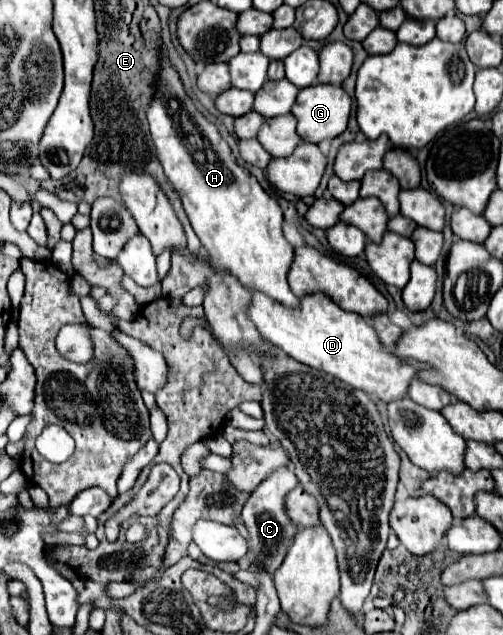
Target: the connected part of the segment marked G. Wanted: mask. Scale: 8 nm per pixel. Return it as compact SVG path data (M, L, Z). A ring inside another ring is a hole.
M311 85L299 91L291 113L297 119L297 133L303 141L319 143L323 139L333 139L347 129L347 119L351 113L351 97L339 85Z

